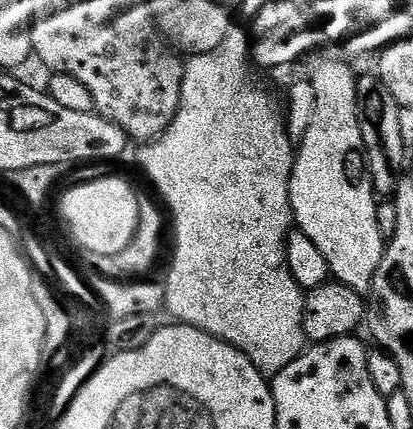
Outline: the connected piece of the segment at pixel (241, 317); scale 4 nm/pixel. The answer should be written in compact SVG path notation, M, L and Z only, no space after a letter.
M231 23L228 27L228 31L224 35L224 39L220 39L220 47L216 47L212 51L207 53L195 53L189 58L182 66L182 90L180 91L180 107L176 111L176 119L172 119L172 123L167 127L167 129L162 133L162 136L158 138L157 141L153 143L146 143L141 146L142 149L138 153L138 161L142 164L142 169L144 172L150 176L150 181L152 184L158 188L158 193L160 196L166 200L165 208L168 210L170 208L170 213L174 216L174 262L170 265L170 274L164 278L164 284L166 287L166 303L164 306L165 312L170 312L175 322L181 323L183 325L191 325L197 329L203 329L205 333L210 333L214 337L220 338L222 341L227 341L229 345L235 345L249 361L254 364L263 375L273 375L284 371L284 367L288 367L288 363L292 363L292 359L296 359L300 356L303 351L307 348L308 342L306 340L306 332L302 326L302 320L304 319L304 303L306 298L304 296L304 290L296 283L296 279L292 279L292 271L289 267L286 266L286 238L290 236L292 232L292 222L294 220L294 212L290 206L290 176L294 170L294 158L296 156L296 145L295 142L291 141L286 135L286 122L284 120L283 110L280 108L279 102L278 105L261 89L260 86L254 82L254 77L250 74L250 69L252 70L251 62L248 60L250 57L250 34L245 28L242 29L238 26L238 23Z

